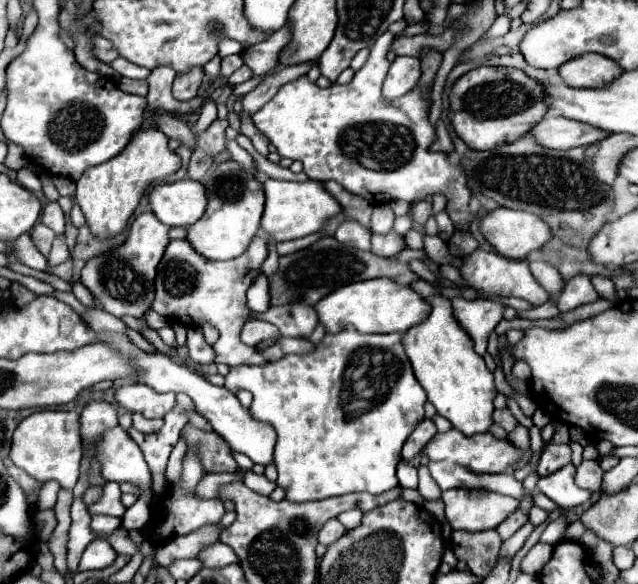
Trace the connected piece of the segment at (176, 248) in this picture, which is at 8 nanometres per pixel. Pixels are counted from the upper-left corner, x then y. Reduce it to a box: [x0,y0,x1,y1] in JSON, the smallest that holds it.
[152,236,268,365]

